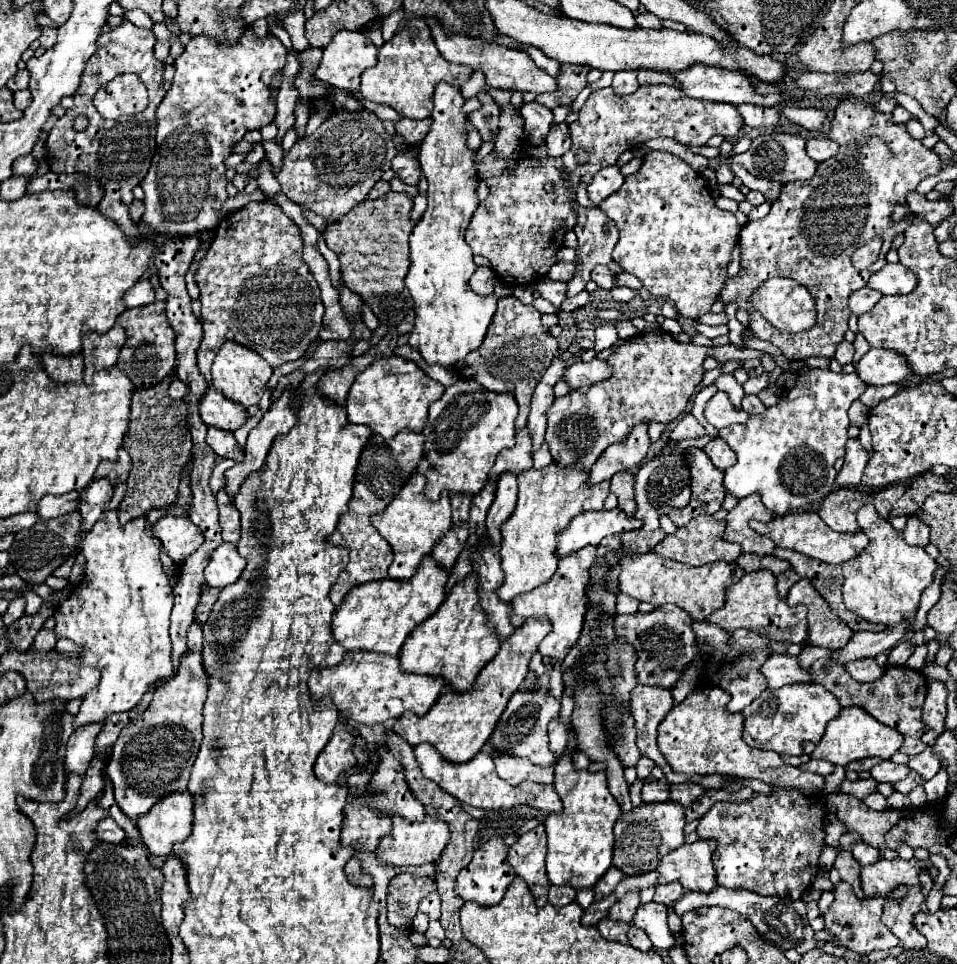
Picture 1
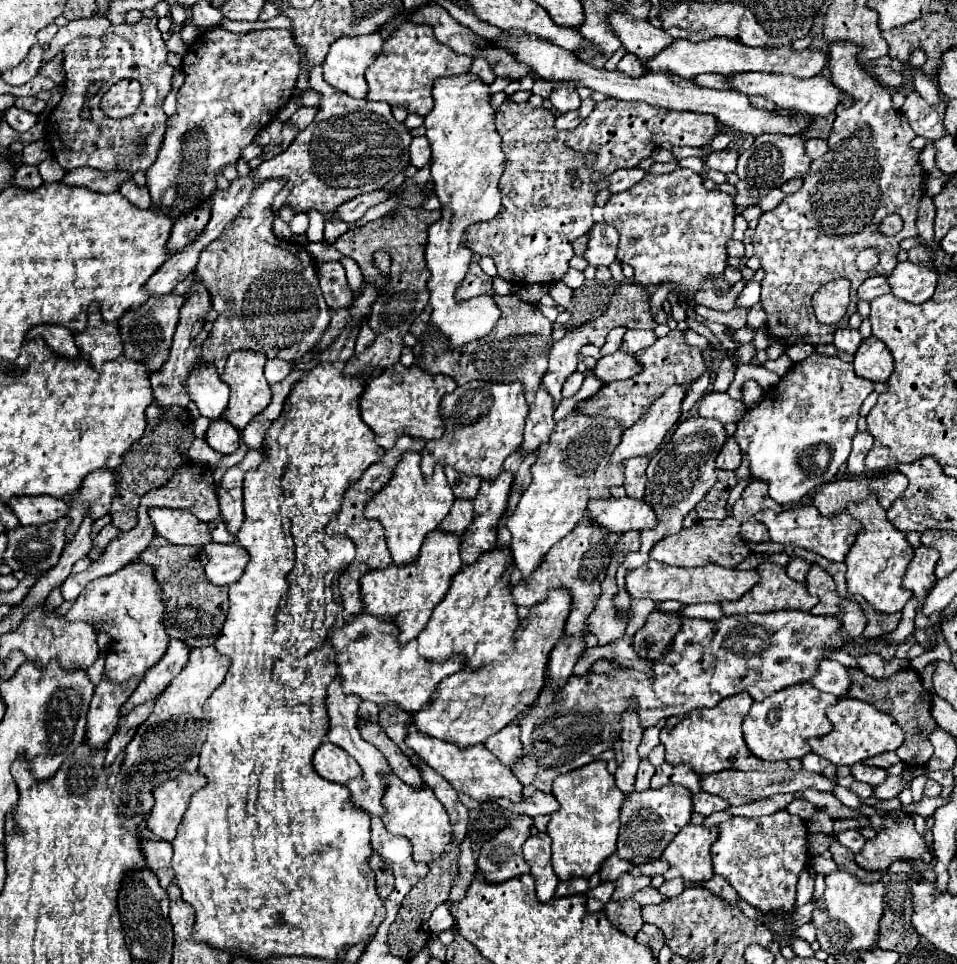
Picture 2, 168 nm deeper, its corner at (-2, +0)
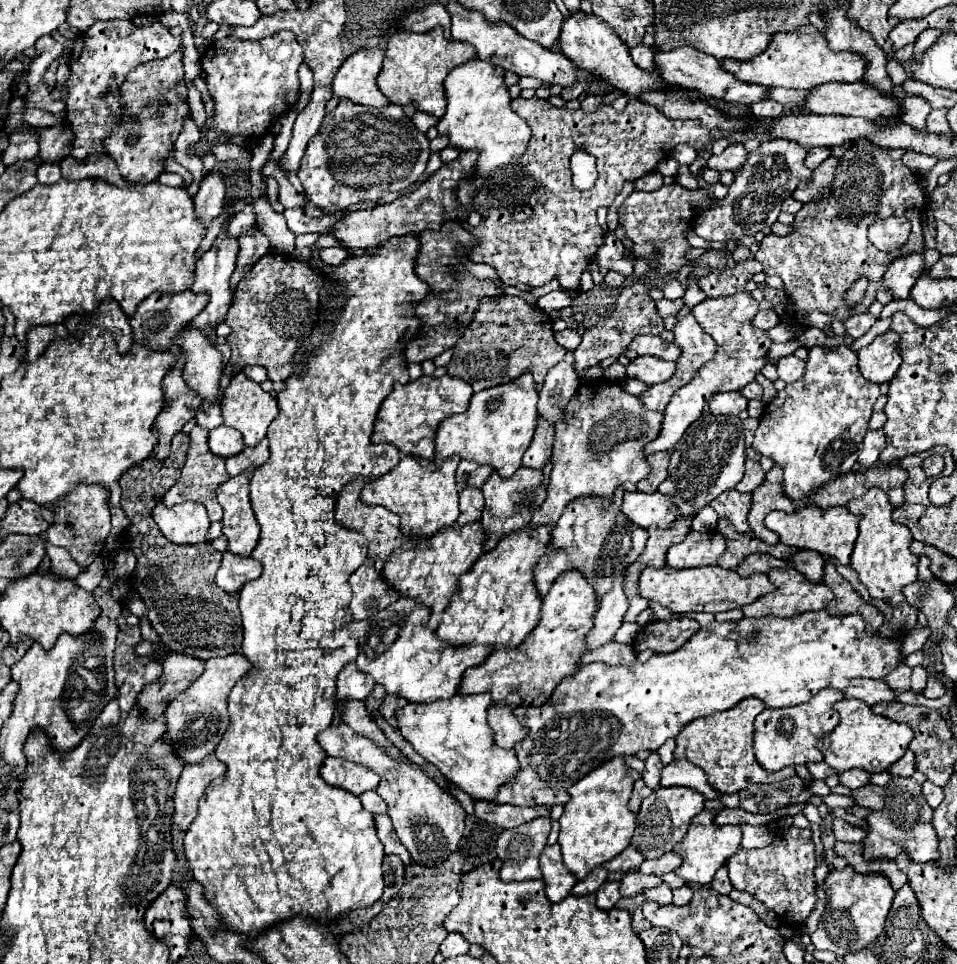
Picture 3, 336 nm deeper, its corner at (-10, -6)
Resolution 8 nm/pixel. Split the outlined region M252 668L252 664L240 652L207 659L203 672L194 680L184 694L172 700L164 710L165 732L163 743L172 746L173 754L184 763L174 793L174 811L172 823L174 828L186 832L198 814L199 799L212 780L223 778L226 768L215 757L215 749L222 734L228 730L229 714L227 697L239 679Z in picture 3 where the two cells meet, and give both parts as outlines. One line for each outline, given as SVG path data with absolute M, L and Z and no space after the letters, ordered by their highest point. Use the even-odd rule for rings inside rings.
M240 652L207 659L201 675L194 680L187 691L184 691L184 694L172 700L164 710L163 743L172 746L173 754L177 755L185 766L203 762L204 759L215 754L222 734L228 730L228 694L234 684L242 679L250 668L252 664Z
M215 754L203 762L183 767L174 793L174 811L172 823L174 828L186 832L198 814L199 799L212 780L223 778L226 768Z

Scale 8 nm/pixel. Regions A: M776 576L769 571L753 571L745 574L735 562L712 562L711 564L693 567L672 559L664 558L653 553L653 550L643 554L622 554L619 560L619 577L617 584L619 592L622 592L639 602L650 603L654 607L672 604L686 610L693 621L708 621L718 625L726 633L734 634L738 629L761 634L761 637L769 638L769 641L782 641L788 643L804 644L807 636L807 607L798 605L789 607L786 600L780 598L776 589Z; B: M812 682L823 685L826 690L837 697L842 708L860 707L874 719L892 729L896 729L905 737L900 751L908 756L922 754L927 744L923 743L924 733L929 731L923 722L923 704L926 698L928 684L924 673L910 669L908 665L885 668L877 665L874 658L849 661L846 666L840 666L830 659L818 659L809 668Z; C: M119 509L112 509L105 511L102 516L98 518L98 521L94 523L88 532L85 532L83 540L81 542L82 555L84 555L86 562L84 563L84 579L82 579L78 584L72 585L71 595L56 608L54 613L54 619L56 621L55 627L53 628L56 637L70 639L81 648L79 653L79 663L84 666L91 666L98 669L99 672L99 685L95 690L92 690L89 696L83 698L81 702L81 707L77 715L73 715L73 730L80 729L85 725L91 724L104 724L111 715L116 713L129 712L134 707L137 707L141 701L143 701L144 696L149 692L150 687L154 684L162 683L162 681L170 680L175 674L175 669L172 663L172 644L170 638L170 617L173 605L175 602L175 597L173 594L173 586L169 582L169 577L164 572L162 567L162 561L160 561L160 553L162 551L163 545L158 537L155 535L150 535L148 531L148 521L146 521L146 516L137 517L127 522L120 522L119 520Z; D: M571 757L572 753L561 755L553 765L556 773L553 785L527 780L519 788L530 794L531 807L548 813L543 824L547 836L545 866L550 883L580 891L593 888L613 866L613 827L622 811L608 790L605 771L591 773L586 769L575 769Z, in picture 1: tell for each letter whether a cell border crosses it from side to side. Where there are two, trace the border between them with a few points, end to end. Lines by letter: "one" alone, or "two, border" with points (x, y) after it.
A: two, border (744, 573), (724, 591), (722, 606), (714, 610), (705, 620)
B: two, border (845, 666), (844, 669), (851, 676), (863, 683), (875, 680), (881, 675), (884, 668)
C: one
D: two, border (553, 783), (553, 788), (562, 803), (562, 807), (558, 812), (550, 812), (548, 814)

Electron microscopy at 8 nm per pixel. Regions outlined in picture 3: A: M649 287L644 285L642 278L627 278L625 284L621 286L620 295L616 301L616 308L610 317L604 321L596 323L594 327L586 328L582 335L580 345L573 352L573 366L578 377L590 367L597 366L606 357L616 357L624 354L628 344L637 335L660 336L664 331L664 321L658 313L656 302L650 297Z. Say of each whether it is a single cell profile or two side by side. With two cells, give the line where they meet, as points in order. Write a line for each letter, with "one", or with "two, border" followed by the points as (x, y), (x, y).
A: one

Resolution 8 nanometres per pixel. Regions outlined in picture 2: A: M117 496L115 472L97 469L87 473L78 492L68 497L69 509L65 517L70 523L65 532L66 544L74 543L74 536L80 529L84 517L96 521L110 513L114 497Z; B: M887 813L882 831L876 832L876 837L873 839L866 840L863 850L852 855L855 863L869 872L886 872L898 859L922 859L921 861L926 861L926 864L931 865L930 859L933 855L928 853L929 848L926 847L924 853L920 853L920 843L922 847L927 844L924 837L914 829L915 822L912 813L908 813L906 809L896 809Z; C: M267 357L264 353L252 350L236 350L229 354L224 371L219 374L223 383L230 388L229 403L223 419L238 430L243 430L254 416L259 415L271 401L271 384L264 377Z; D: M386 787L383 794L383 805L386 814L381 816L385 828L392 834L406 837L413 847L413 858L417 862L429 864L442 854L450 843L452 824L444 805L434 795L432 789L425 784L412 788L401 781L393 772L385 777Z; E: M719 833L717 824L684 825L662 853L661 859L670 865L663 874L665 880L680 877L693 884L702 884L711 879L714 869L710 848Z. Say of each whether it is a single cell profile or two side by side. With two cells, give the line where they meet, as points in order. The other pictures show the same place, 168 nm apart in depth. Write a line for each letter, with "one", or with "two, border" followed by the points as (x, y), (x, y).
A: one
B: one
C: one
D: one
E: one

